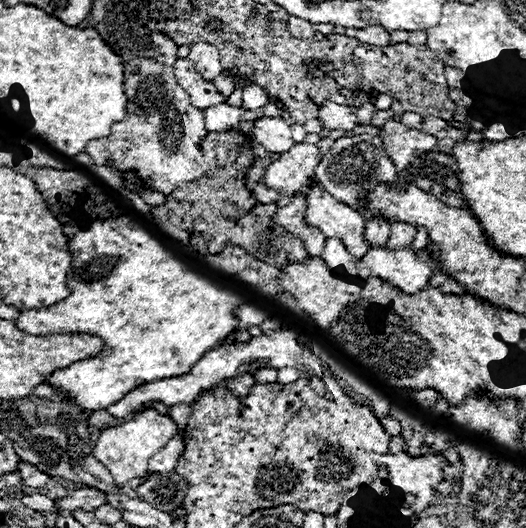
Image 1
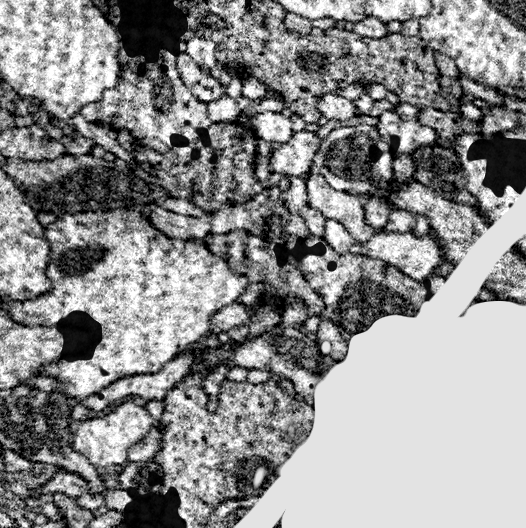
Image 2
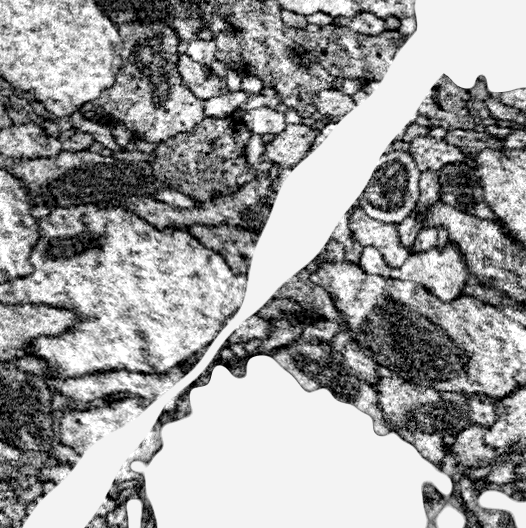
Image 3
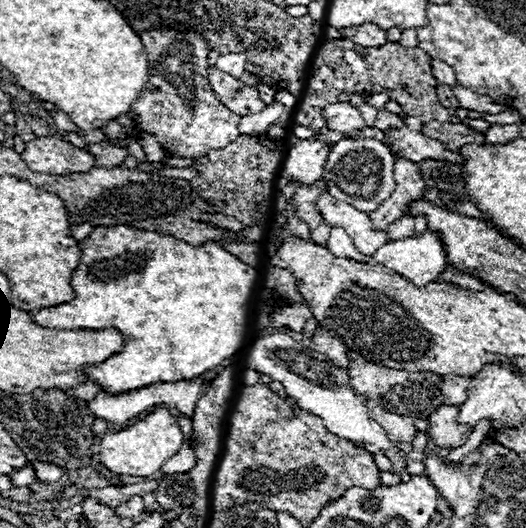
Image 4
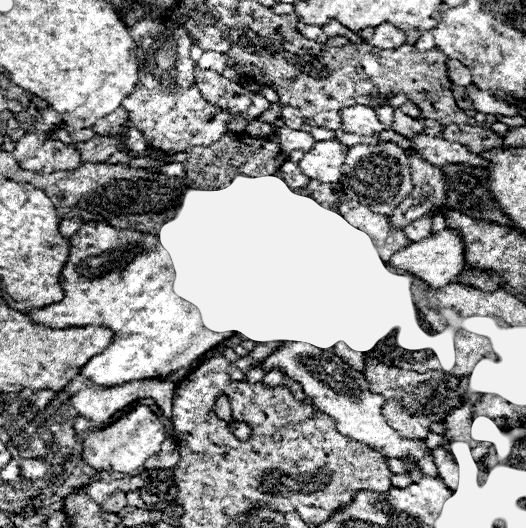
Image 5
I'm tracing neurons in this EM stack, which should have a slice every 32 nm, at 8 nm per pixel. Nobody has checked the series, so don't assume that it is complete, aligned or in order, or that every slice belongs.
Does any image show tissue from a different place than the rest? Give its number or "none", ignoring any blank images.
none

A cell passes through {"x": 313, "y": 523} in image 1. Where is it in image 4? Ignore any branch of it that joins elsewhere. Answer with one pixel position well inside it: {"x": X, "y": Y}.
{"x": 291, "y": 527}

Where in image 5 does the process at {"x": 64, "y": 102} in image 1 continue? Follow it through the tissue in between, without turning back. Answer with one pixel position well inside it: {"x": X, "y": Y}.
{"x": 56, "y": 43}

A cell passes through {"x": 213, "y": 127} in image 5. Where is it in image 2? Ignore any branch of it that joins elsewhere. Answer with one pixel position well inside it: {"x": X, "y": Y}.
{"x": 150, "y": 101}

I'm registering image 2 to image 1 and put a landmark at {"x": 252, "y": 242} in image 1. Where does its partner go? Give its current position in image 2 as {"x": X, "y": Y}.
{"x": 260, "y": 224}

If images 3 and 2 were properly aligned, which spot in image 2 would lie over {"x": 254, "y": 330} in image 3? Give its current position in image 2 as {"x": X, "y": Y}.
{"x": 241, "y": 320}

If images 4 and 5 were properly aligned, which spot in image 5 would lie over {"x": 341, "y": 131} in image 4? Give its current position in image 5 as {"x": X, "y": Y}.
{"x": 355, "y": 133}

